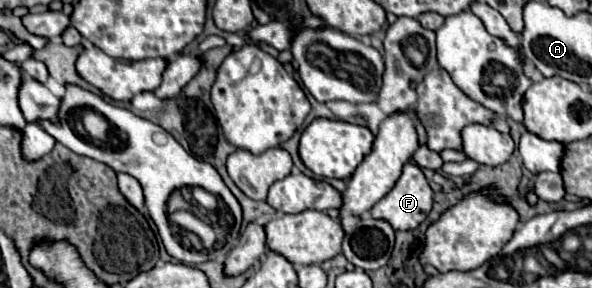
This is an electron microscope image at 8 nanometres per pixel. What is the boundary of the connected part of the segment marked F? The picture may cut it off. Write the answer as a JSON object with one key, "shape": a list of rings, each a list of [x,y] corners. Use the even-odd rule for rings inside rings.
{"shape":[[[406,164],[394,188],[370,210],[374,218],[384,218],[394,230],[414,230],[432,210],[432,188],[420,166]]]}

